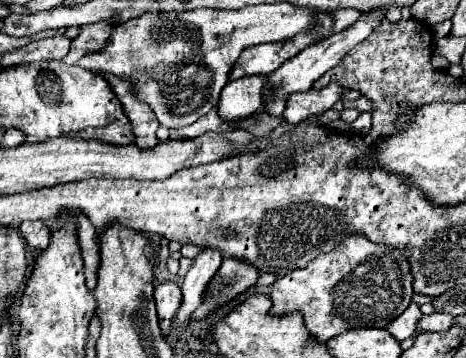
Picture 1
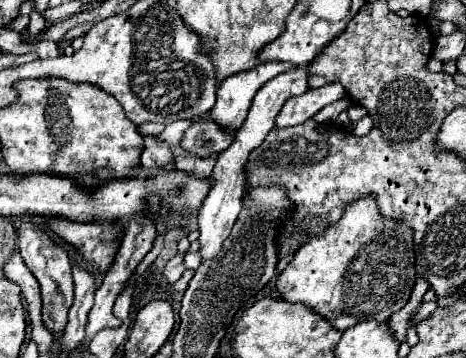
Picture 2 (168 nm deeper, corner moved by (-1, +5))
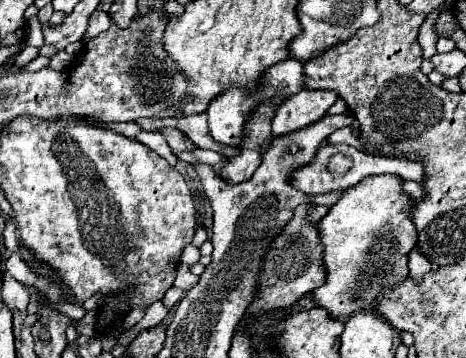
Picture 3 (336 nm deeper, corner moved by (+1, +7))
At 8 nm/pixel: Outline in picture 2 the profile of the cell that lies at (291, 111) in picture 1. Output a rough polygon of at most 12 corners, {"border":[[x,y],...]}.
{"border":[[340,83],[290,97],[276,127],[300,125],[344,97]]}

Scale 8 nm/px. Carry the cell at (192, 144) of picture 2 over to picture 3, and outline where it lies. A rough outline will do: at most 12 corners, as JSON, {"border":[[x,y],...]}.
{"border":[[158,129],[174,153],[196,149],[182,131]]}

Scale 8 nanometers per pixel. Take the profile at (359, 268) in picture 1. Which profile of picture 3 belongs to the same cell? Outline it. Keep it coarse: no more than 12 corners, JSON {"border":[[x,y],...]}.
{"border":[[372,175],[320,219],[332,317],[408,275],[402,177]]}

